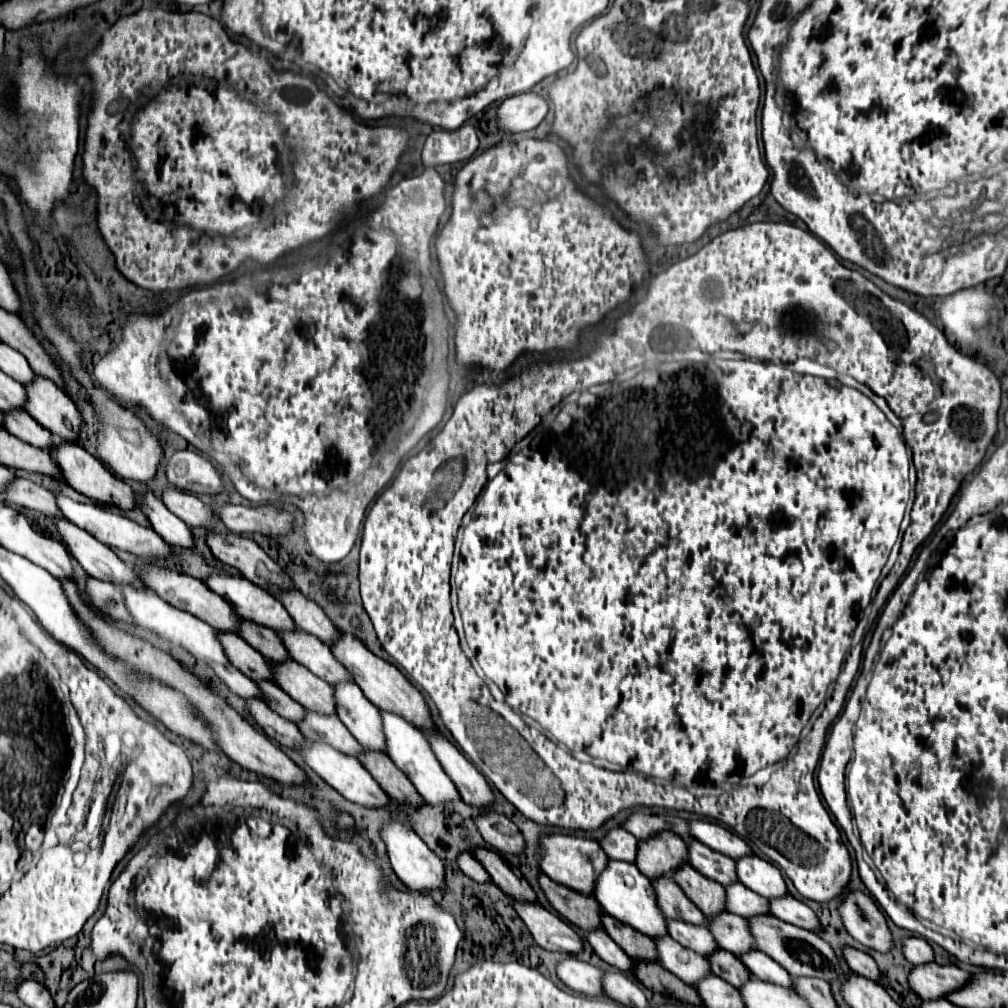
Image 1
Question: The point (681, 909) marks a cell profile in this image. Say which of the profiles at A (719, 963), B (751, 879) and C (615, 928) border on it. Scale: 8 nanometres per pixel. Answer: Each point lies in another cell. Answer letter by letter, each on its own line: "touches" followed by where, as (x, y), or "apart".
A: apart
B: apart
C: apart

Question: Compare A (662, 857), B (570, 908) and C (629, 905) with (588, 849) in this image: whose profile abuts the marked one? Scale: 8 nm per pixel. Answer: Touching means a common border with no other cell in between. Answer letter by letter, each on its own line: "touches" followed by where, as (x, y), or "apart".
A: apart
B: touches (565, 885)
C: touches (598, 876)

